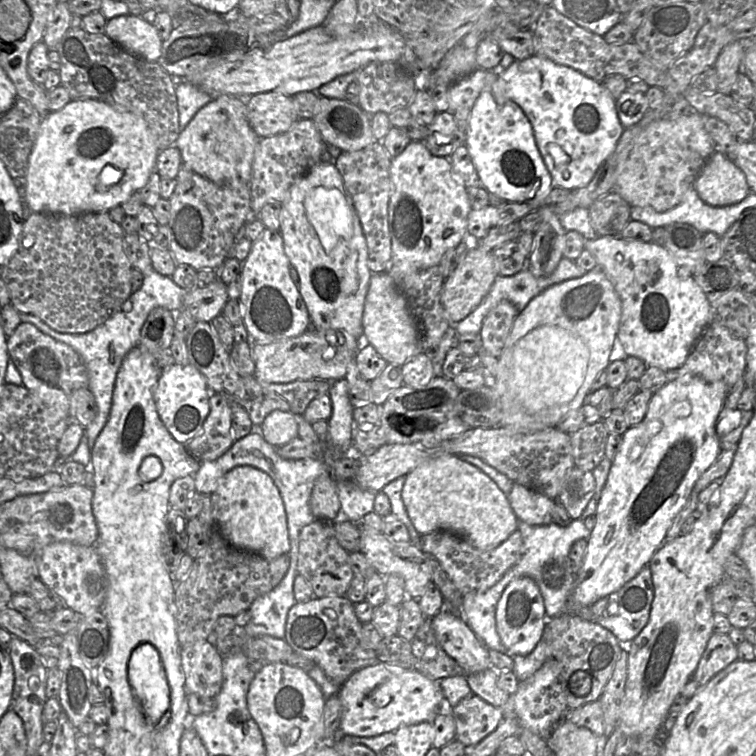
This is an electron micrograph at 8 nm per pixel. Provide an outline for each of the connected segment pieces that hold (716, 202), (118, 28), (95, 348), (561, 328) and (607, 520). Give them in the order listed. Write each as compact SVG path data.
M719 152L705 162L694 189L704 203L714 207L737 204L751 193L745 174Z
M131 14L107 20L105 34L116 44L149 61L157 62L163 40L153 24Z
M153 270L149 274L144 275L141 288L130 295L129 299L123 304L122 310L94 330L79 334L56 331L38 317L32 314L19 312L22 322L35 325L40 331L51 336L55 340L71 346L82 357L88 371L88 388L93 393L97 404L97 415L93 422L85 428L90 450L93 448L97 437L103 430L109 418L114 386L121 363L127 353L140 344L141 328L150 311L155 307L163 307L167 310L181 310L187 292L188 290L179 287L171 277L162 275Z
M595 268L577 279L551 286L516 316L498 357L492 387L501 411L499 425L520 433L555 427L568 412L580 409L598 374L606 370L621 318L621 301L606 275Z
M685 375L667 381L653 393L643 420L630 426L614 460L596 508L596 522L588 538L582 567L571 593L573 605L589 608L597 600L616 593L647 566L664 544L672 520L686 504L700 476L714 463L721 450L716 425L729 387L722 381L706 382Z

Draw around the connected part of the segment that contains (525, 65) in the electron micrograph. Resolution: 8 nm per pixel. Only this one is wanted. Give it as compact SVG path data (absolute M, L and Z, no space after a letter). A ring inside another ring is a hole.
M538 55L515 60L506 69L499 69L498 75L506 84L508 97L520 106L532 125L553 187L575 190L587 186L623 134L616 99L601 82Z

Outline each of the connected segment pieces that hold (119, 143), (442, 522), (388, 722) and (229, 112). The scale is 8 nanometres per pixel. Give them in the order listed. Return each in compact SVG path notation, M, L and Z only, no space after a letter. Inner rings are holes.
M96 99L71 100L61 110L50 112L41 121L25 177L27 204L33 212L55 215L108 212L147 184L155 171L159 153L157 138L141 116L119 111Z
M442 455L421 463L406 475L401 495L409 518L422 535L448 531L489 551L518 529L519 520L508 496L487 474L457 455Z
M382 662L352 673L337 696L342 704L339 730L344 735L358 737L379 736L421 722L432 723L445 703L440 681L431 680L414 669Z
M219 95L202 107L180 132L174 146L180 150L182 166L215 184L229 181L250 183L256 145L260 138L247 119L246 101L230 95Z

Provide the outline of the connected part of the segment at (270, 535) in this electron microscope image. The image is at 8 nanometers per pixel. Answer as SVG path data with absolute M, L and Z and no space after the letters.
M253 466L234 467L220 479L211 500L216 525L230 545L267 559L288 554L290 541L283 499L267 473Z

